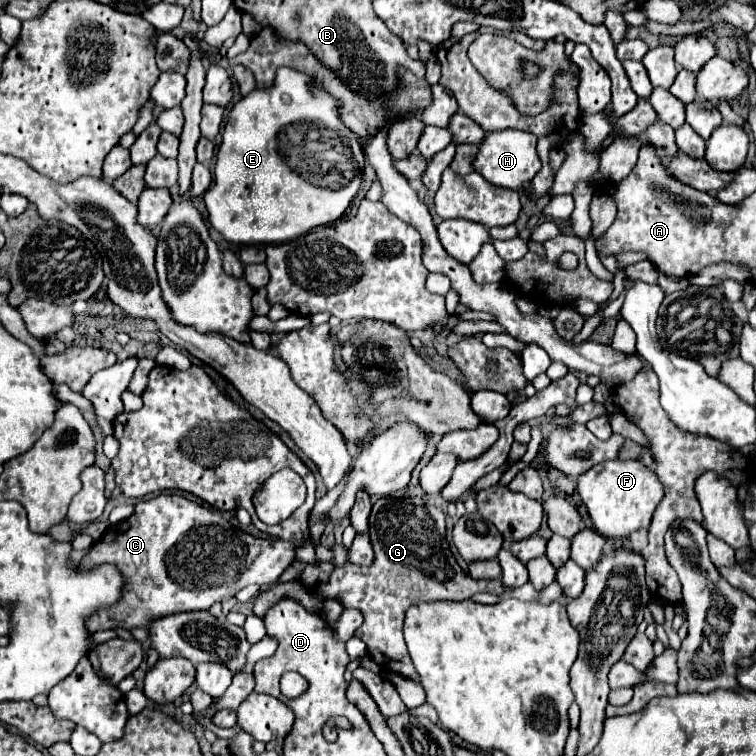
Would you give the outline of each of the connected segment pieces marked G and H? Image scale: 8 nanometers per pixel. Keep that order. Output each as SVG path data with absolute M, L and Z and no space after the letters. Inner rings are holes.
M424 501L374 505L368 535L374 547L374 563L370 567L334 567L330 579L326 583L316 583L312 593L324 601L340 601L344 609L360 609L364 623L358 627L356 637L366 643L370 657L382 669L418 681L402 637L406 609L420 601L464 601L480 591L498 595L504 591L502 581L476 581L460 569L446 543L444 513Z
M514 129L488 133L474 159L474 171L478 171L490 183L508 189L522 189L534 177L534 173L540 171L540 167L542 165L536 155L536 135Z

